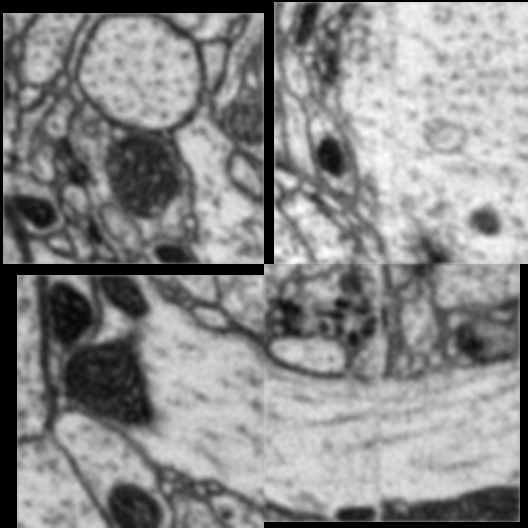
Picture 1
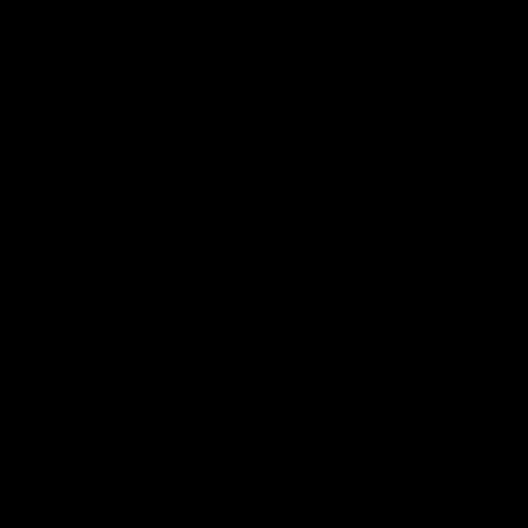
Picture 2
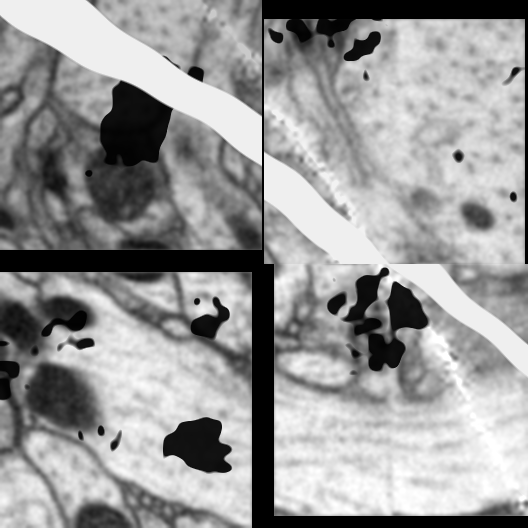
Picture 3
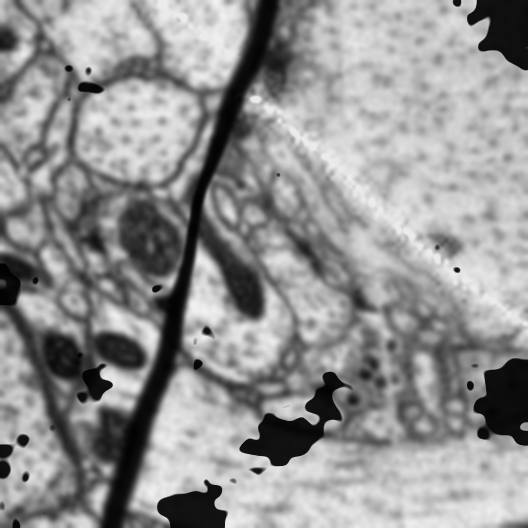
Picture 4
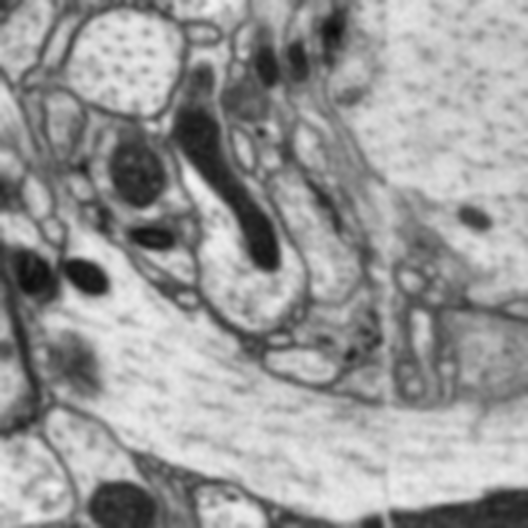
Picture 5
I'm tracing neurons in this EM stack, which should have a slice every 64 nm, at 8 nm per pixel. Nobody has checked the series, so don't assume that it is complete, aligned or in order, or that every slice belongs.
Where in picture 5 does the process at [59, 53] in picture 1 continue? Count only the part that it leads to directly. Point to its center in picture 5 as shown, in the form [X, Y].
[16, 44]

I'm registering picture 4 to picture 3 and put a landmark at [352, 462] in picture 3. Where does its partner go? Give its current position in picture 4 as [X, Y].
[358, 505]

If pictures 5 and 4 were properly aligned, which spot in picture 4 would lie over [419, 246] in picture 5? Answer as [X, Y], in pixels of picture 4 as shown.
[410, 286]

